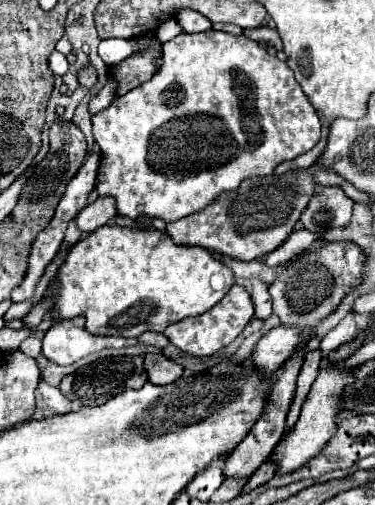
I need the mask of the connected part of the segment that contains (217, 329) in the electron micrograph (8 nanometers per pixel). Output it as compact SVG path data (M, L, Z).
M233 285L229 289L229 293L215 307L211 307L211 311L207 311L199 317L191 317L191 319L183 319L179 323L173 323L163 333L181 351L191 353L195 357L207 357L207 355L213 355L219 349L227 347L245 329L245 325L249 323L251 317L253 317L253 301L251 301L249 293L243 287Z

